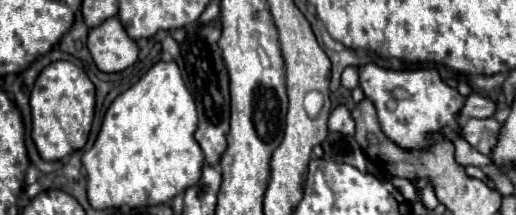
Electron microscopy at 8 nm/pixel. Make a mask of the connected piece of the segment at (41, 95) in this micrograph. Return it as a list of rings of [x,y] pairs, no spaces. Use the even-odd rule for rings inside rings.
[[[59,60],[41,70],[33,84],[29,106],[33,114],[31,138],[39,150],[39,156],[43,160],[61,160],[75,150],[81,150],[87,142],[95,108],[95,86],[83,68],[73,62]]]

